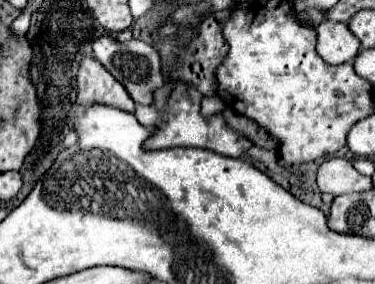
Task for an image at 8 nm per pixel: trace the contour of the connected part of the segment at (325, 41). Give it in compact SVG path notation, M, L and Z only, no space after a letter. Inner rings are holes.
M325 21L317 25L317 53L329 65L341 65L355 59L359 41L349 31L347 23Z

